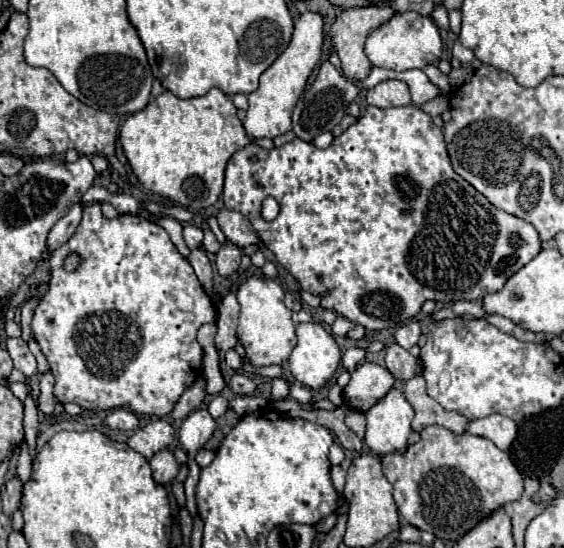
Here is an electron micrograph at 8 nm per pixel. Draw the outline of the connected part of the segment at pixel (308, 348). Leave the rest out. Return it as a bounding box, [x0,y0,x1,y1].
[288,322,340,390]

